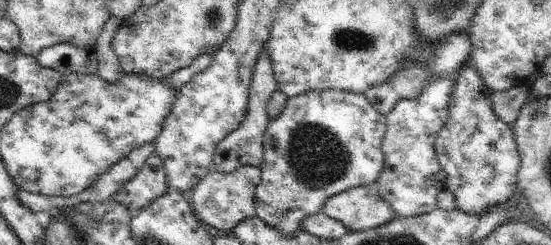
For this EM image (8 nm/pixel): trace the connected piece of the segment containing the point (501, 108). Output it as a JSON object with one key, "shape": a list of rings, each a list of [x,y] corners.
{"shape":[[[521,83],[516,87],[511,87],[505,92],[491,93],[492,109],[494,113],[504,123],[513,124],[520,115],[520,110],[523,109],[524,104],[530,99],[530,83]]]}

